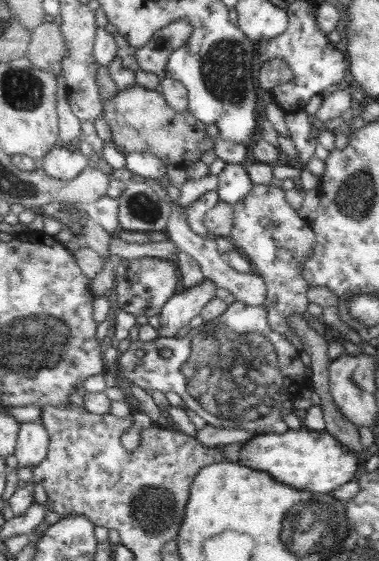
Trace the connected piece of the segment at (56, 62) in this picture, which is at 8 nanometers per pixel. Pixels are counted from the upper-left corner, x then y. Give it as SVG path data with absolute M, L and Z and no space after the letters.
M43 22L31 32L30 44L25 56L35 68L56 77L62 74L63 55L67 55L67 48L64 46L59 25L54 22Z

